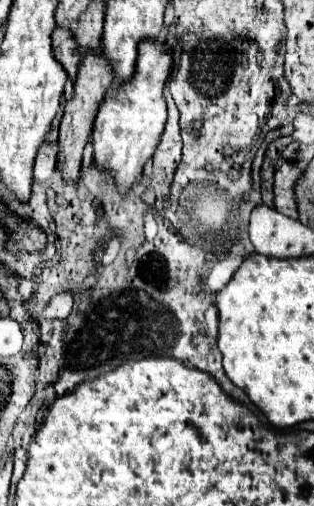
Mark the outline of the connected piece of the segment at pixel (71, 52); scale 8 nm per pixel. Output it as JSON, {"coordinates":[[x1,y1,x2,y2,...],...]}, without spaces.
{"coordinates":[[56,27,52,33,52,49,54,49,56,61,60,61,60,65,68,73,70,81,74,83,76,73,78,73,78,65,80,65,80,53,76,49,76,41,74,41,72,33,68,29]]}

